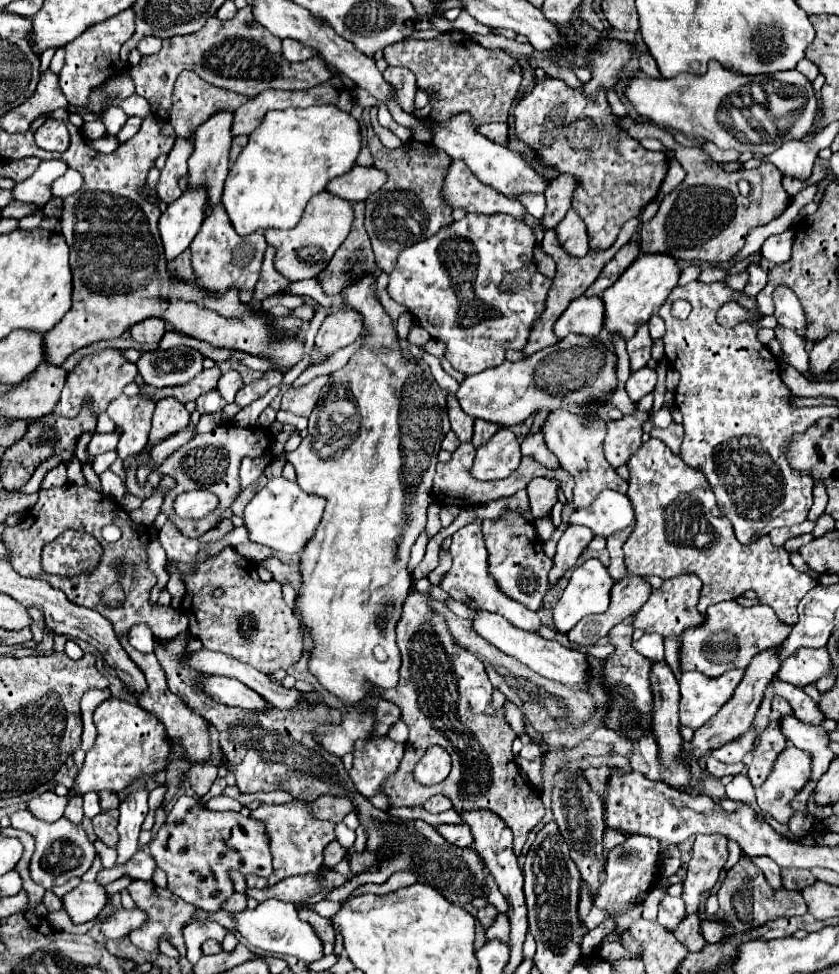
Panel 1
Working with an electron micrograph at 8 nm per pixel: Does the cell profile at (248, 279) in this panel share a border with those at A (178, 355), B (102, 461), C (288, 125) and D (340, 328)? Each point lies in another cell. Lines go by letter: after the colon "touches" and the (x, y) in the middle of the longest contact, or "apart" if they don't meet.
A: apart
B: apart
C: touches (234, 226)
D: apart

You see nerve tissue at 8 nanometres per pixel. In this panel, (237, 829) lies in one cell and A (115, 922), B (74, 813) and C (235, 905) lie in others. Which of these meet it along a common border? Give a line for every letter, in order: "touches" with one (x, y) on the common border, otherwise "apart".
A: apart
B: apart
C: touches (228, 899)

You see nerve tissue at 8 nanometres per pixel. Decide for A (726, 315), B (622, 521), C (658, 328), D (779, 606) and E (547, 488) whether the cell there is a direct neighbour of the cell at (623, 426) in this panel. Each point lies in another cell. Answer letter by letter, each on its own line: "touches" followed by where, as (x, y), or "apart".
A: apart
B: apart
C: apart
D: touches (634, 452)
E: apart

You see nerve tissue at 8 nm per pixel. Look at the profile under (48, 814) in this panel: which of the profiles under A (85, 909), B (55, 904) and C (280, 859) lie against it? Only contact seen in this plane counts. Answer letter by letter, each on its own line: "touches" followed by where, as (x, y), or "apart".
A: apart
B: apart
C: apart

